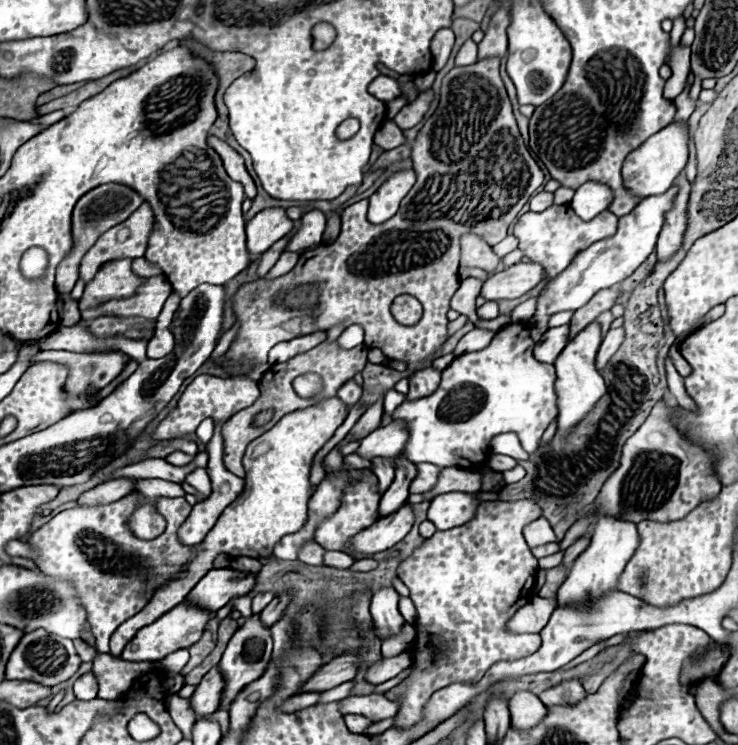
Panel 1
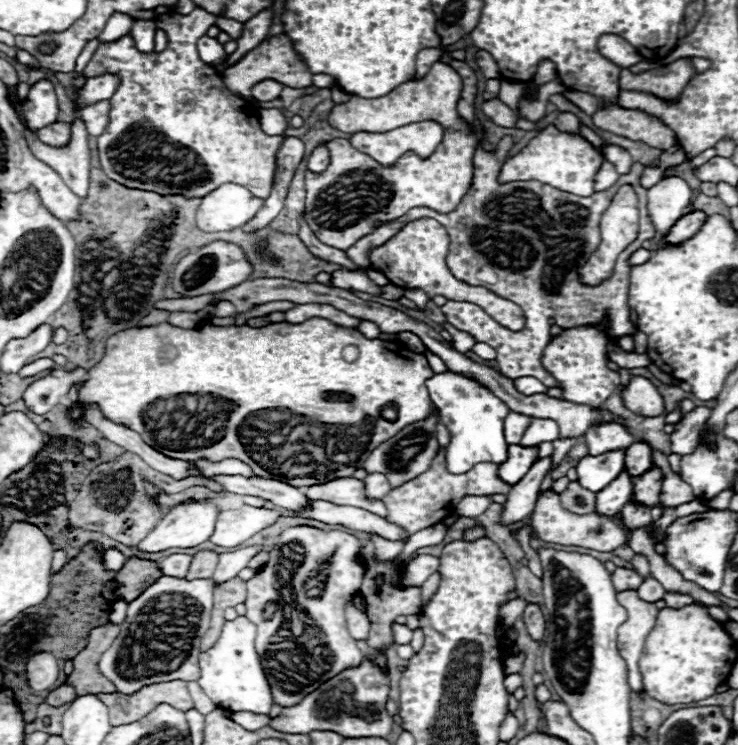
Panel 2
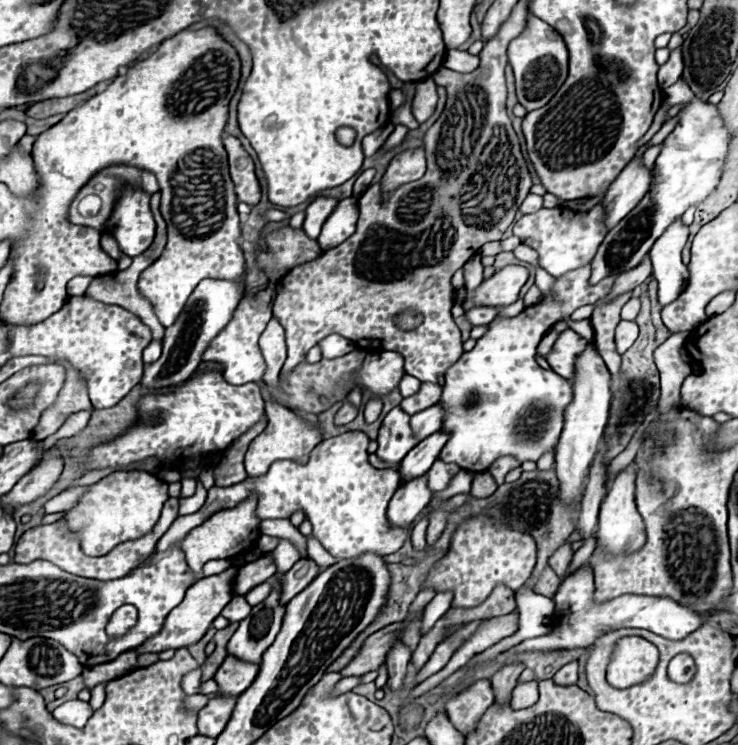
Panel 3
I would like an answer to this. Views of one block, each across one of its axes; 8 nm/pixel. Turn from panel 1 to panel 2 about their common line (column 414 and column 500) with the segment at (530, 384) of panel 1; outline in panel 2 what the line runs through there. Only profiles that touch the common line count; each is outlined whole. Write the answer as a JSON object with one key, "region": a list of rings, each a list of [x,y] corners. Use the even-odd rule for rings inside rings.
{"region":[[[450,370],[442,374],[434,374],[426,382],[428,394],[432,402],[438,406],[442,422],[450,432],[450,444],[446,448],[446,466],[452,474],[464,474],[480,462],[502,464],[508,458],[508,444],[504,438],[504,418],[510,408],[488,392],[484,386],[474,382],[472,378],[454,374]]]}

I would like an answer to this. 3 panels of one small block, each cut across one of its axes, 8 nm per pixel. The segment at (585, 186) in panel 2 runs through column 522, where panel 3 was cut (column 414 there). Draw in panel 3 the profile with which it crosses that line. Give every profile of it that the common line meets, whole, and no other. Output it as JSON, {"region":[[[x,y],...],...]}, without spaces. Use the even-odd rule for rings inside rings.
{"region":[[[422,148],[404,150],[392,158],[382,178],[382,192],[392,192],[400,184],[408,184],[412,180],[422,178],[426,172],[426,158]]]}

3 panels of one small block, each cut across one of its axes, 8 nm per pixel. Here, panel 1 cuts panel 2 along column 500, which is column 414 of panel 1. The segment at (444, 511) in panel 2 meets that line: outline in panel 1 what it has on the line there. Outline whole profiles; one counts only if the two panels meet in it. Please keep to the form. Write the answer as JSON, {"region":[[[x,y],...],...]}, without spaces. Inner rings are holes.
{"region":[[[418,464],[418,476],[410,484],[410,494],[422,494],[426,490],[432,490],[438,482],[442,468],[434,464]]]}

